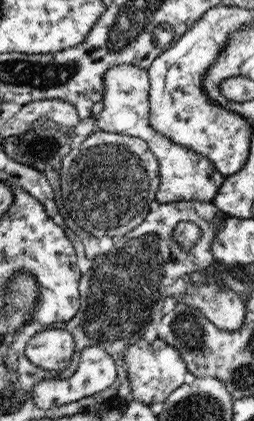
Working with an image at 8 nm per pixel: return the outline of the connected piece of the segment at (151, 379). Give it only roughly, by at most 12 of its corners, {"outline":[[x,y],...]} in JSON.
{"outline":[[160,338],[125,350],[131,398],[164,403],[188,372]]}

